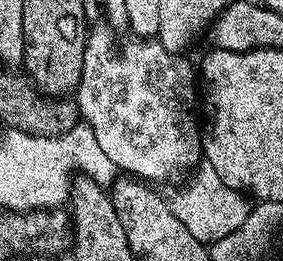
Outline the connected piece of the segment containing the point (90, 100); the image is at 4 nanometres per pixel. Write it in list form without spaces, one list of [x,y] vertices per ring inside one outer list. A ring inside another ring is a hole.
[[[99,23],[87,33],[87,46],[85,47],[85,63],[81,67],[81,79],[79,88],[73,94],[73,100],[79,107],[79,116],[91,128],[93,135],[97,135],[97,143],[101,146],[101,151],[113,159],[113,163],[120,170],[126,171],[131,175],[138,175],[143,179],[163,179],[171,177],[174,173],[179,173],[182,169],[190,170],[198,166],[201,161],[201,121],[195,114],[195,85],[197,89],[197,69],[190,65],[185,58],[175,49],[164,47],[162,40],[159,39],[130,39],[123,46],[115,45],[116,30],[106,23]]]

